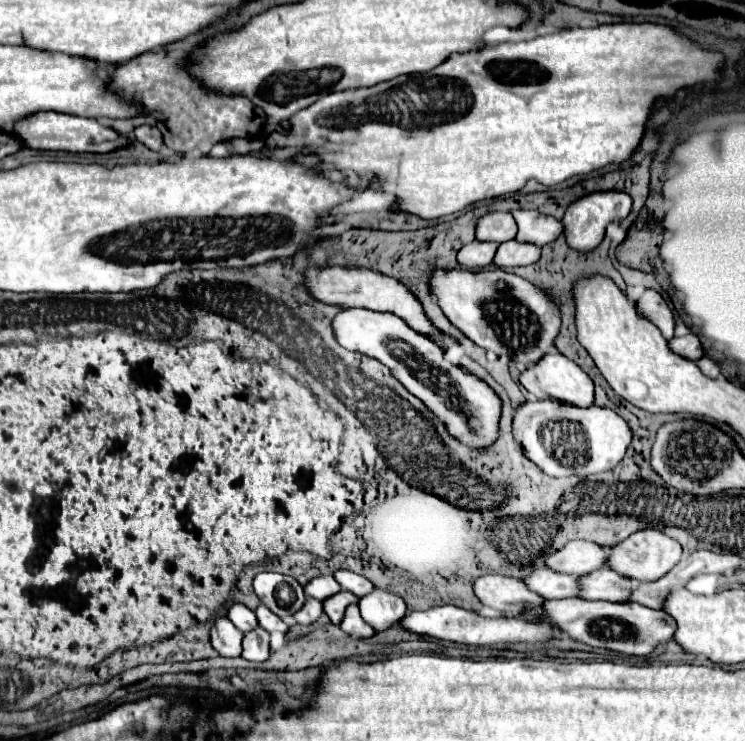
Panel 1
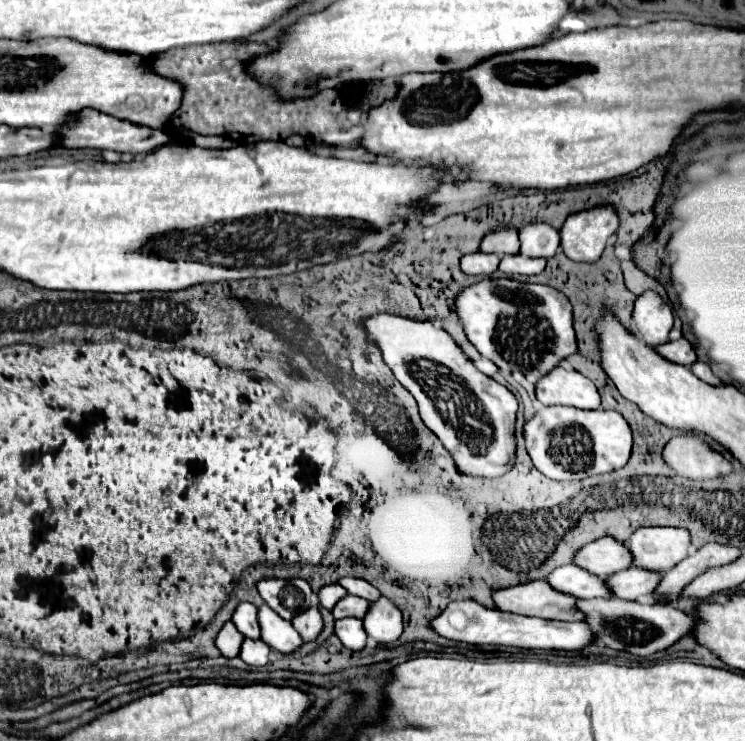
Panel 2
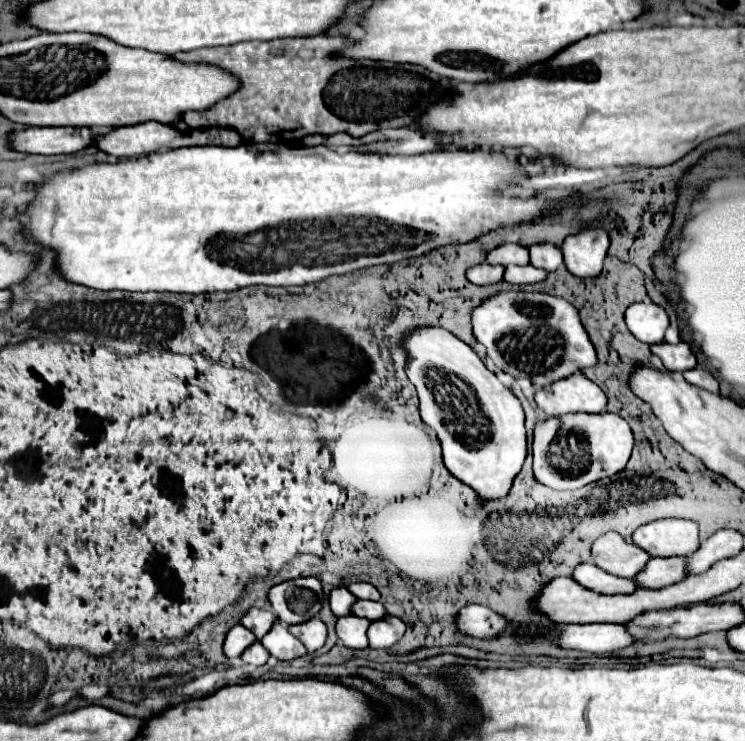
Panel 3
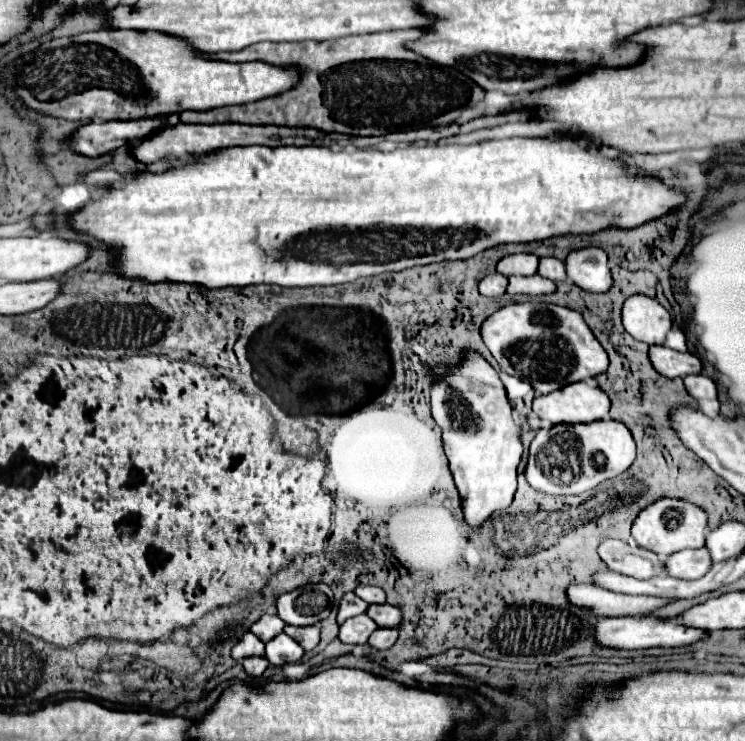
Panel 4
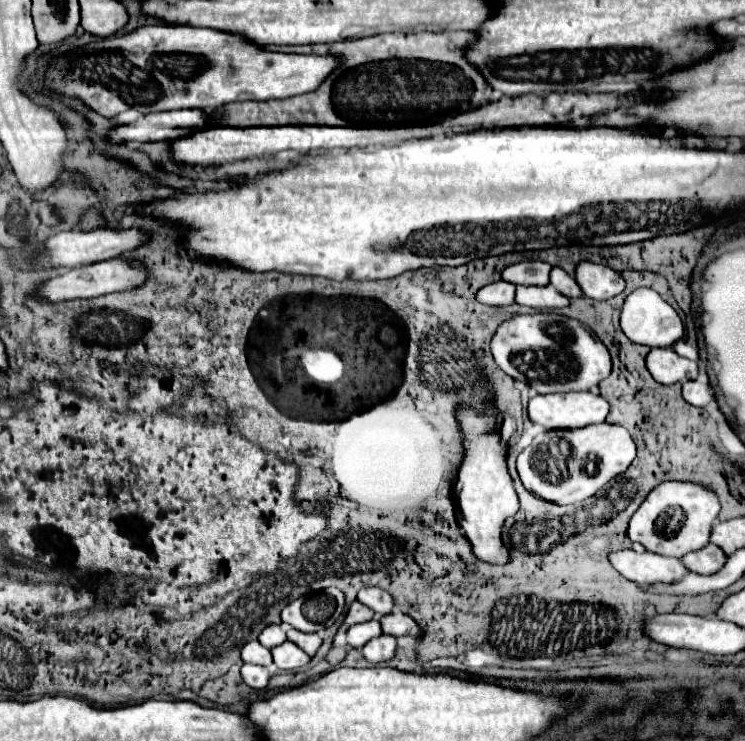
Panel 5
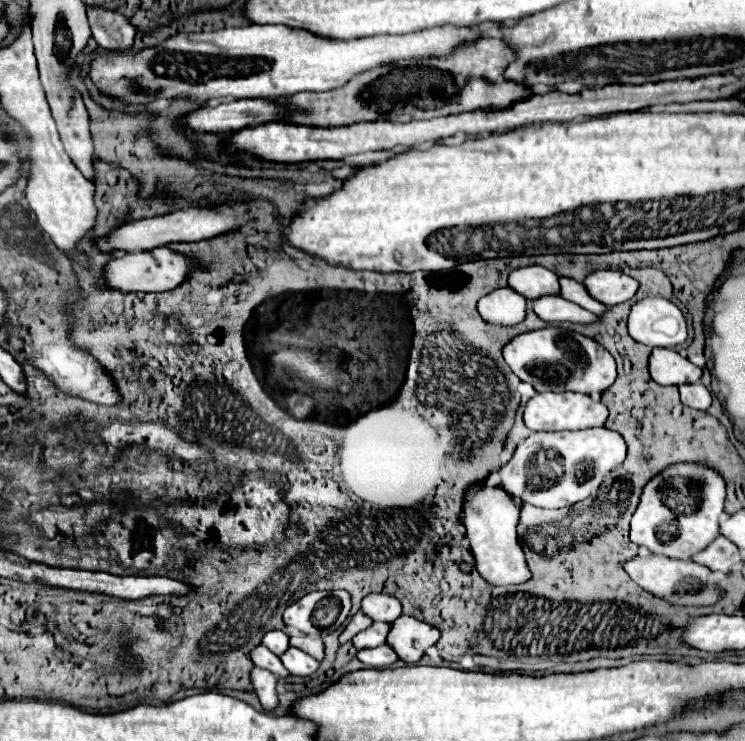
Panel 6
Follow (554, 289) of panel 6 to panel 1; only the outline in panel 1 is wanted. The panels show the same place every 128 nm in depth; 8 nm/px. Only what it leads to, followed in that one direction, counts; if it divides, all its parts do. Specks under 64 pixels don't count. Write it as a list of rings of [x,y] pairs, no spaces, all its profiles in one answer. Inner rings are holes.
[[[488,212],[476,224],[476,238],[482,242],[504,242],[516,238],[516,222],[510,212]]]

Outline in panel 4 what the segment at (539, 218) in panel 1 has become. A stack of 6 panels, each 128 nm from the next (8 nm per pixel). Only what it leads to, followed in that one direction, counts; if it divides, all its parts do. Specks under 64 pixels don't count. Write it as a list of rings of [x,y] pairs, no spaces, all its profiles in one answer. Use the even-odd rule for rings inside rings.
[[[542,256],[538,258],[538,274],[540,276],[546,276],[550,280],[564,280],[566,278],[566,272],[564,272],[564,262],[554,258],[554,256]]]

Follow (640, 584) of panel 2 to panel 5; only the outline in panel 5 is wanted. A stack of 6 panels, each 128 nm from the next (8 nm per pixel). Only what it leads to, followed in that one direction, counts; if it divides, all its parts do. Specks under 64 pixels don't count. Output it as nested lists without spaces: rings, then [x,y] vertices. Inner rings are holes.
[[[708,544],[702,550],[684,554],[680,560],[682,560],[682,564],[690,572],[696,572],[696,574],[712,574],[712,572],[716,572],[720,568],[720,564],[724,564],[726,556],[714,544]]]

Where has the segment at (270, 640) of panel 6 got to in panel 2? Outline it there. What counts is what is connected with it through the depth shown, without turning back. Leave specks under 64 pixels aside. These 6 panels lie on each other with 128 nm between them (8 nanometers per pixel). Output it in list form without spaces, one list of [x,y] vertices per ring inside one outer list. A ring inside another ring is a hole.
[[[242,602],[238,604],[234,616],[232,616],[232,622],[236,624],[236,628],[246,636],[246,638],[260,638],[260,626],[258,626],[258,620],[256,620],[256,612],[258,608],[250,602]]]

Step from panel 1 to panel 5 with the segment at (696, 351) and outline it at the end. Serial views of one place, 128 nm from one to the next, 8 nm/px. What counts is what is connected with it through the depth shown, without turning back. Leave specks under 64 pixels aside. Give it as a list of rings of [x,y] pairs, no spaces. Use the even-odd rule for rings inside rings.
[[[652,348],[646,366],[652,378],[660,384],[674,384],[698,378],[698,364],[678,356],[672,348]]]

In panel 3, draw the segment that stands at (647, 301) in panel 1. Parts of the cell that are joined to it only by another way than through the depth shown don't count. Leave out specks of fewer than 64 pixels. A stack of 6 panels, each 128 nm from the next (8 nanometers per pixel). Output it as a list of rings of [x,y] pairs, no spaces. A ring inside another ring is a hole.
[[[636,302],[626,310],[628,330],[644,344],[664,342],[664,332],[670,324],[668,314],[654,302]]]

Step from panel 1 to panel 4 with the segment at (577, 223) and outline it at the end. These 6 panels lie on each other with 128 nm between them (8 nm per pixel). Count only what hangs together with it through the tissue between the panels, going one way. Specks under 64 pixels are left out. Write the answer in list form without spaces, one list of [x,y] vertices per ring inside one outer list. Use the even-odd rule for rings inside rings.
[[[598,246],[572,250],[564,260],[564,264],[566,264],[566,276],[576,286],[588,292],[606,292],[606,288],[612,286],[606,252]]]

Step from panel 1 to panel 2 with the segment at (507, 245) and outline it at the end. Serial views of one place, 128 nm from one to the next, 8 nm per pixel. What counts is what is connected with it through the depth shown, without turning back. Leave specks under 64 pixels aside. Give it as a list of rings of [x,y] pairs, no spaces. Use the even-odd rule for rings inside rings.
[[[512,254],[512,256],[502,256],[500,260],[500,270],[504,274],[538,274],[546,266],[544,258],[528,258],[522,254]]]

